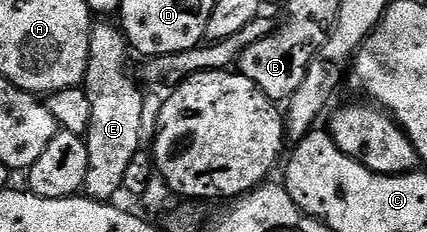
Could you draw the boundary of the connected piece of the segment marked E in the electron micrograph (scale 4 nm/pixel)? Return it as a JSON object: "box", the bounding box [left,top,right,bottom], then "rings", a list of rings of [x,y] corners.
{"box":[84,22,147,202],"rings":[[[97,22],[93,25],[89,65],[85,84],[91,102],[91,122],[85,133],[87,146],[87,178],[84,195],[90,200],[109,202],[113,195],[123,188],[123,174],[137,152],[142,151],[141,115],[147,107],[147,100],[137,89],[138,81],[129,77],[129,56],[131,49],[124,32],[116,23]]]}

